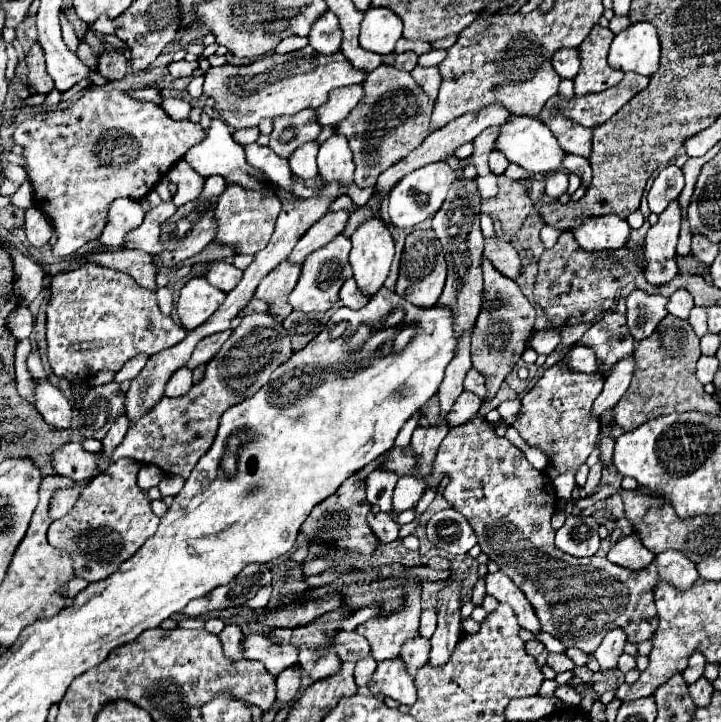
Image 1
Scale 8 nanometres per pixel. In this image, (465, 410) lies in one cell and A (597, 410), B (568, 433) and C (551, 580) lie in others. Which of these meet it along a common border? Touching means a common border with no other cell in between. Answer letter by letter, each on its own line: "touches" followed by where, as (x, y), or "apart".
A: apart
B: apart
C: touches (463, 423)

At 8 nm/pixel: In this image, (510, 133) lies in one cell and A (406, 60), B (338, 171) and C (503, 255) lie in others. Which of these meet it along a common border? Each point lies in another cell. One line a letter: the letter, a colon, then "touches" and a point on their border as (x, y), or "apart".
A: apart
B: apart
C: apart

